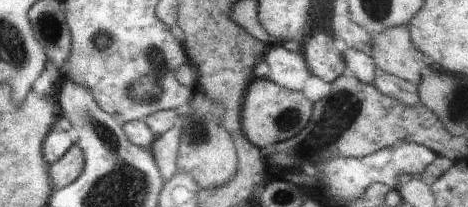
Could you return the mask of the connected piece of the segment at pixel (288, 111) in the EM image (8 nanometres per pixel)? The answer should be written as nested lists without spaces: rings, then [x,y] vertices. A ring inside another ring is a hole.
[[[255,77],[247,89],[243,103],[243,133],[260,149],[297,135],[310,120],[313,104],[299,90],[287,90],[263,77]]]

